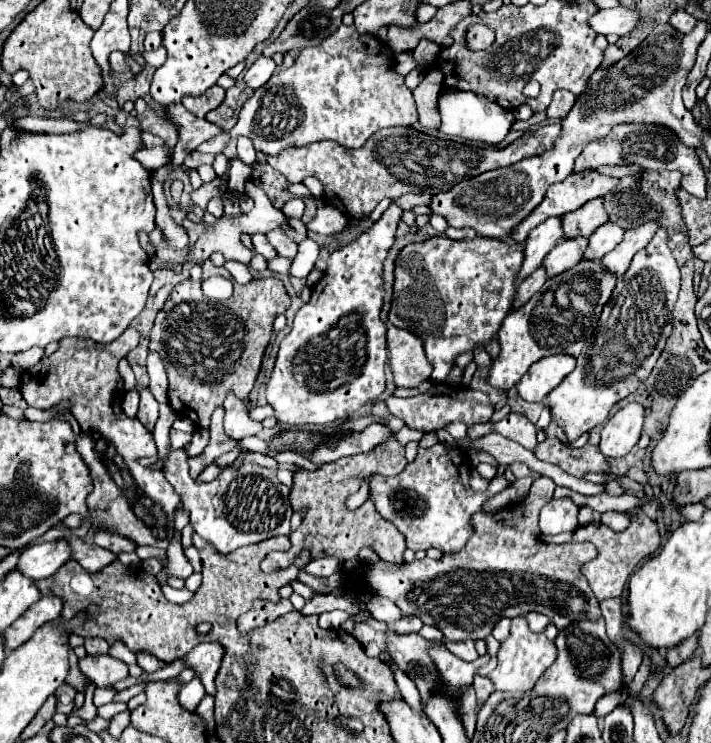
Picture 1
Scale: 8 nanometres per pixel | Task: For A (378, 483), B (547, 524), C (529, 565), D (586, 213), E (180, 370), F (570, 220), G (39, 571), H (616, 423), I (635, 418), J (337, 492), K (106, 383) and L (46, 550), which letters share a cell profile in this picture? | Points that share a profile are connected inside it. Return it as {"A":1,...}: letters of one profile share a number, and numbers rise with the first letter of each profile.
{"A":1,"B":2,"C":3,"D":4,"E":5,"F":4,"G":6,"H":7,"I":7,"J":8,"K":9,"L":6}

